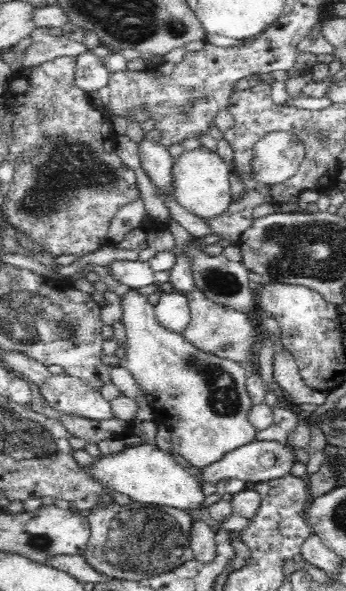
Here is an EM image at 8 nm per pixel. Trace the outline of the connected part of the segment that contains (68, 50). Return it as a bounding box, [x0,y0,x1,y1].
[23,28,87,67]

